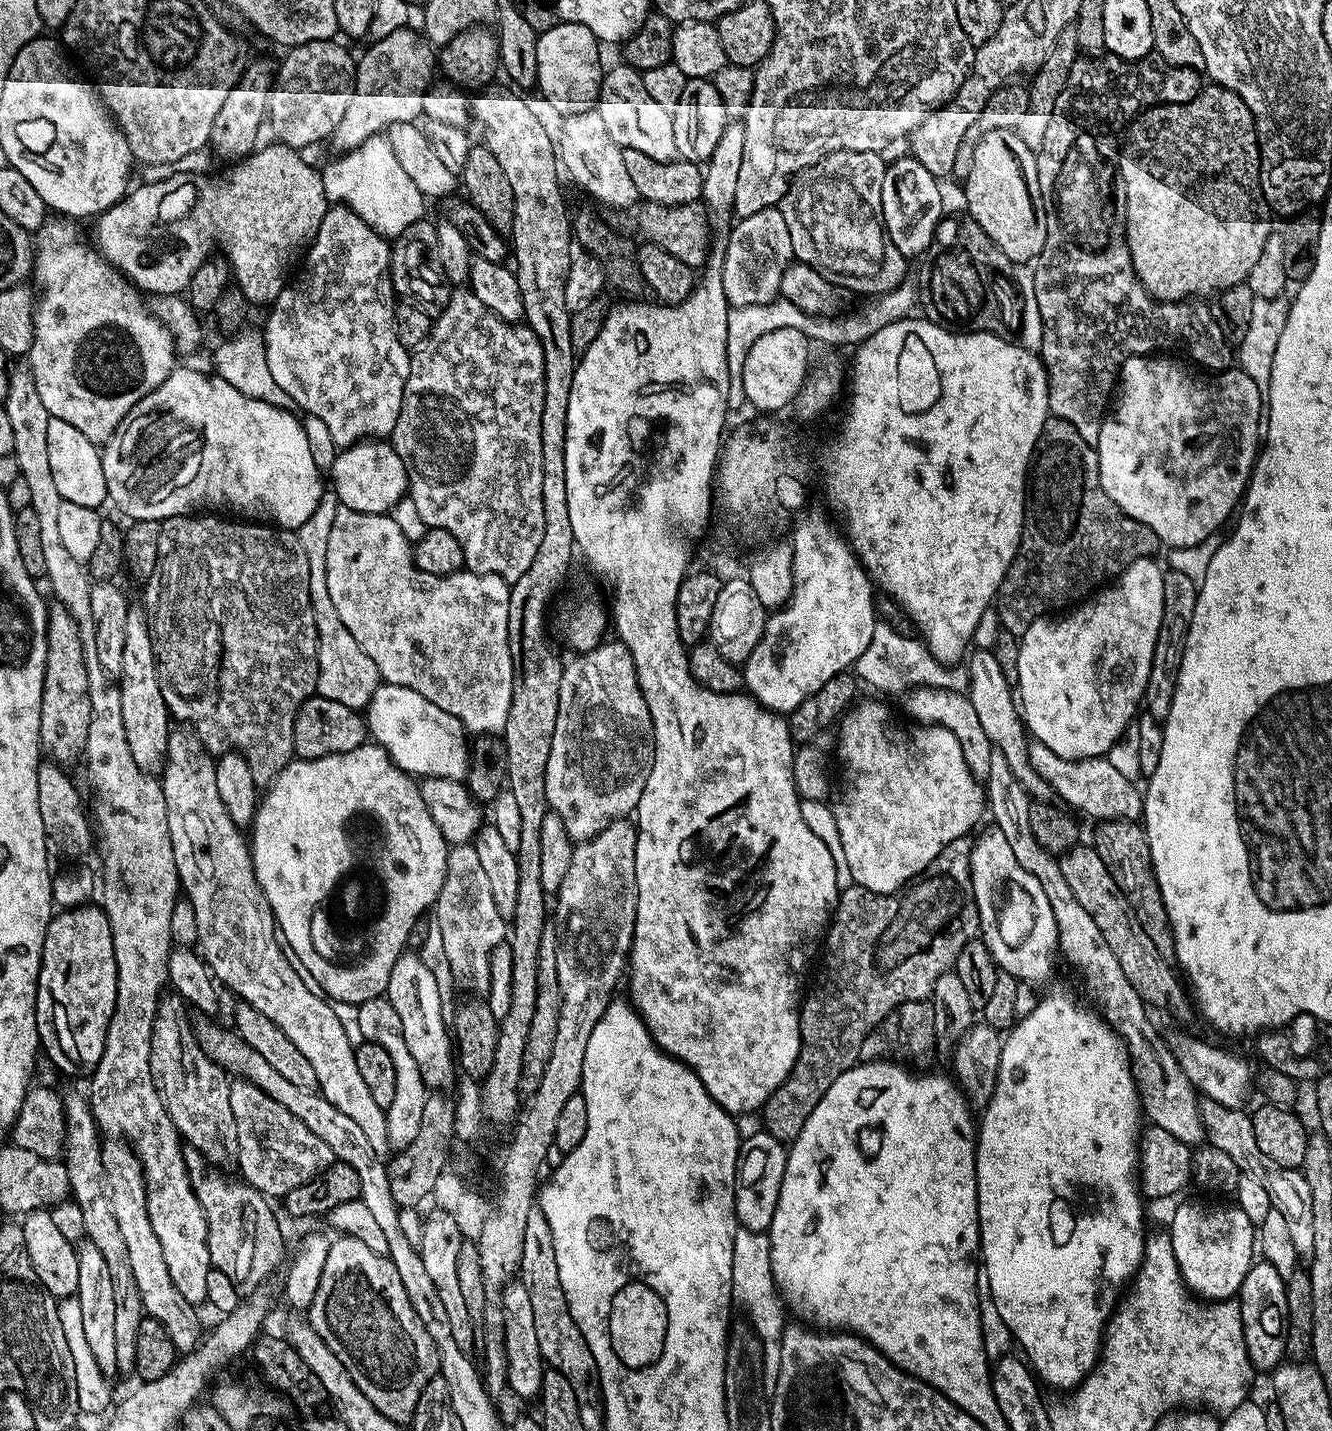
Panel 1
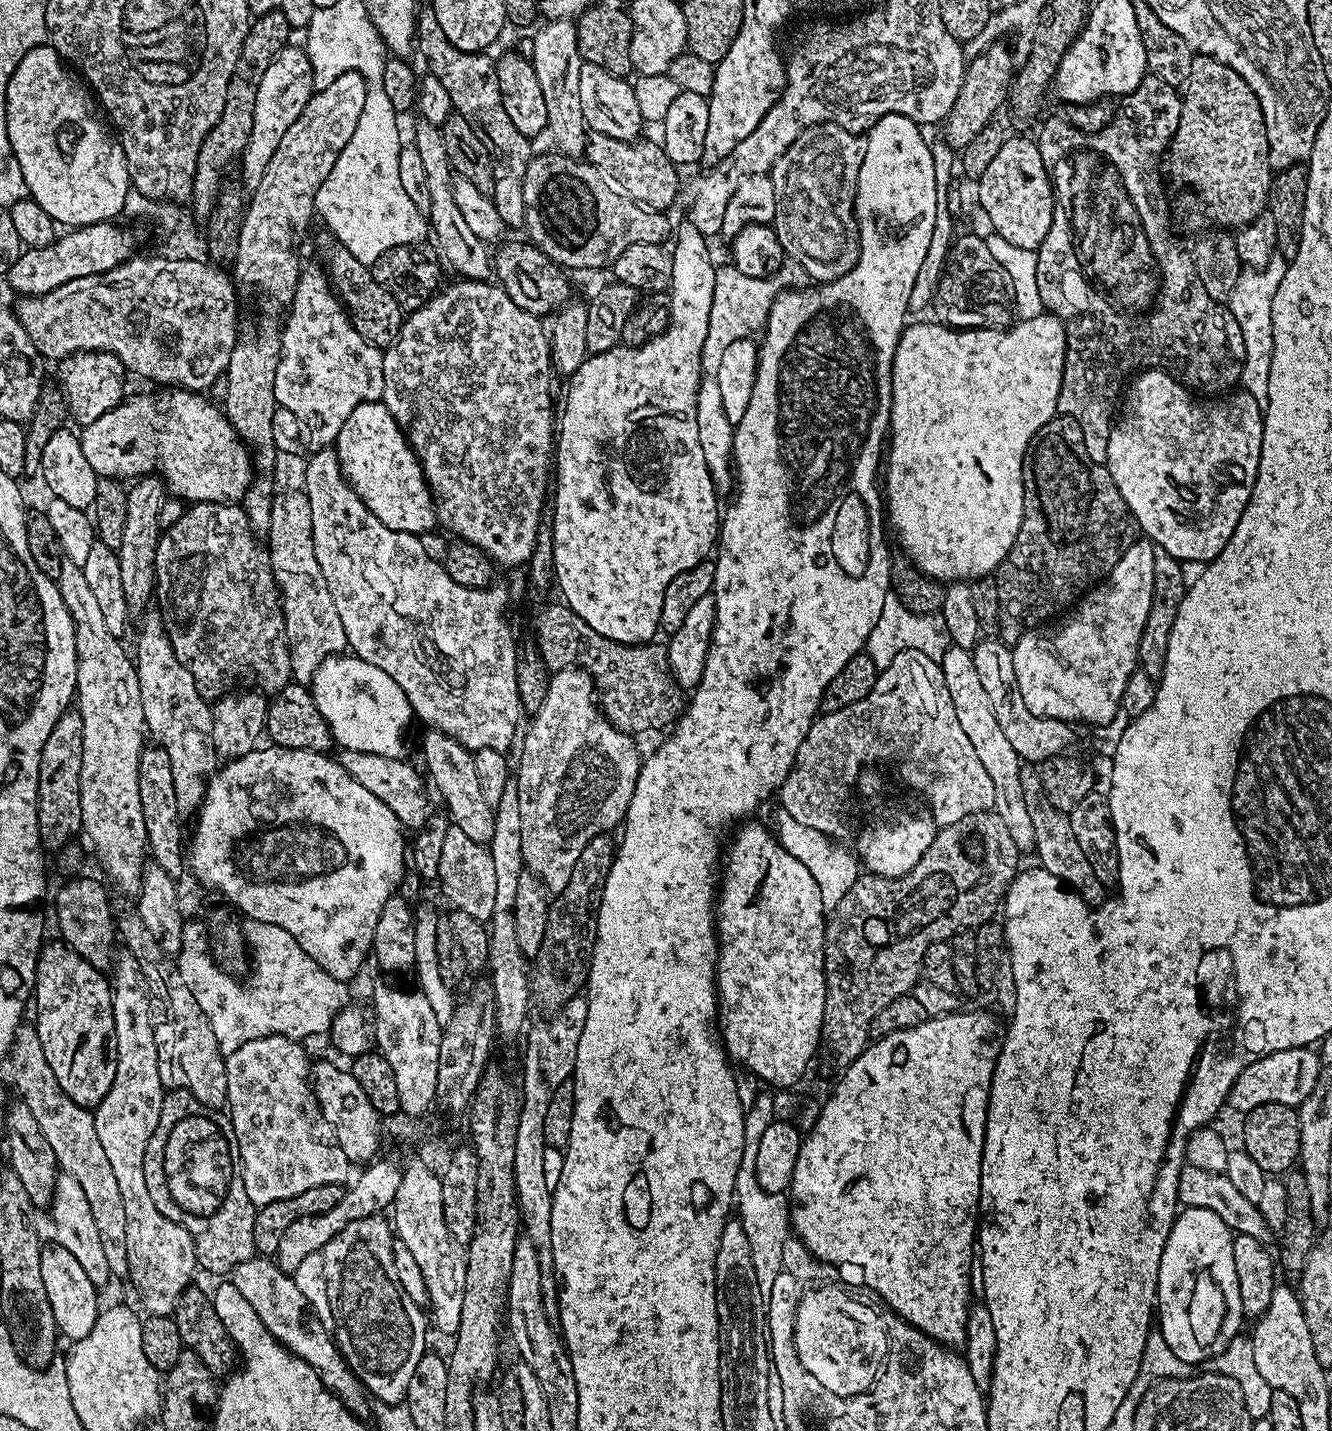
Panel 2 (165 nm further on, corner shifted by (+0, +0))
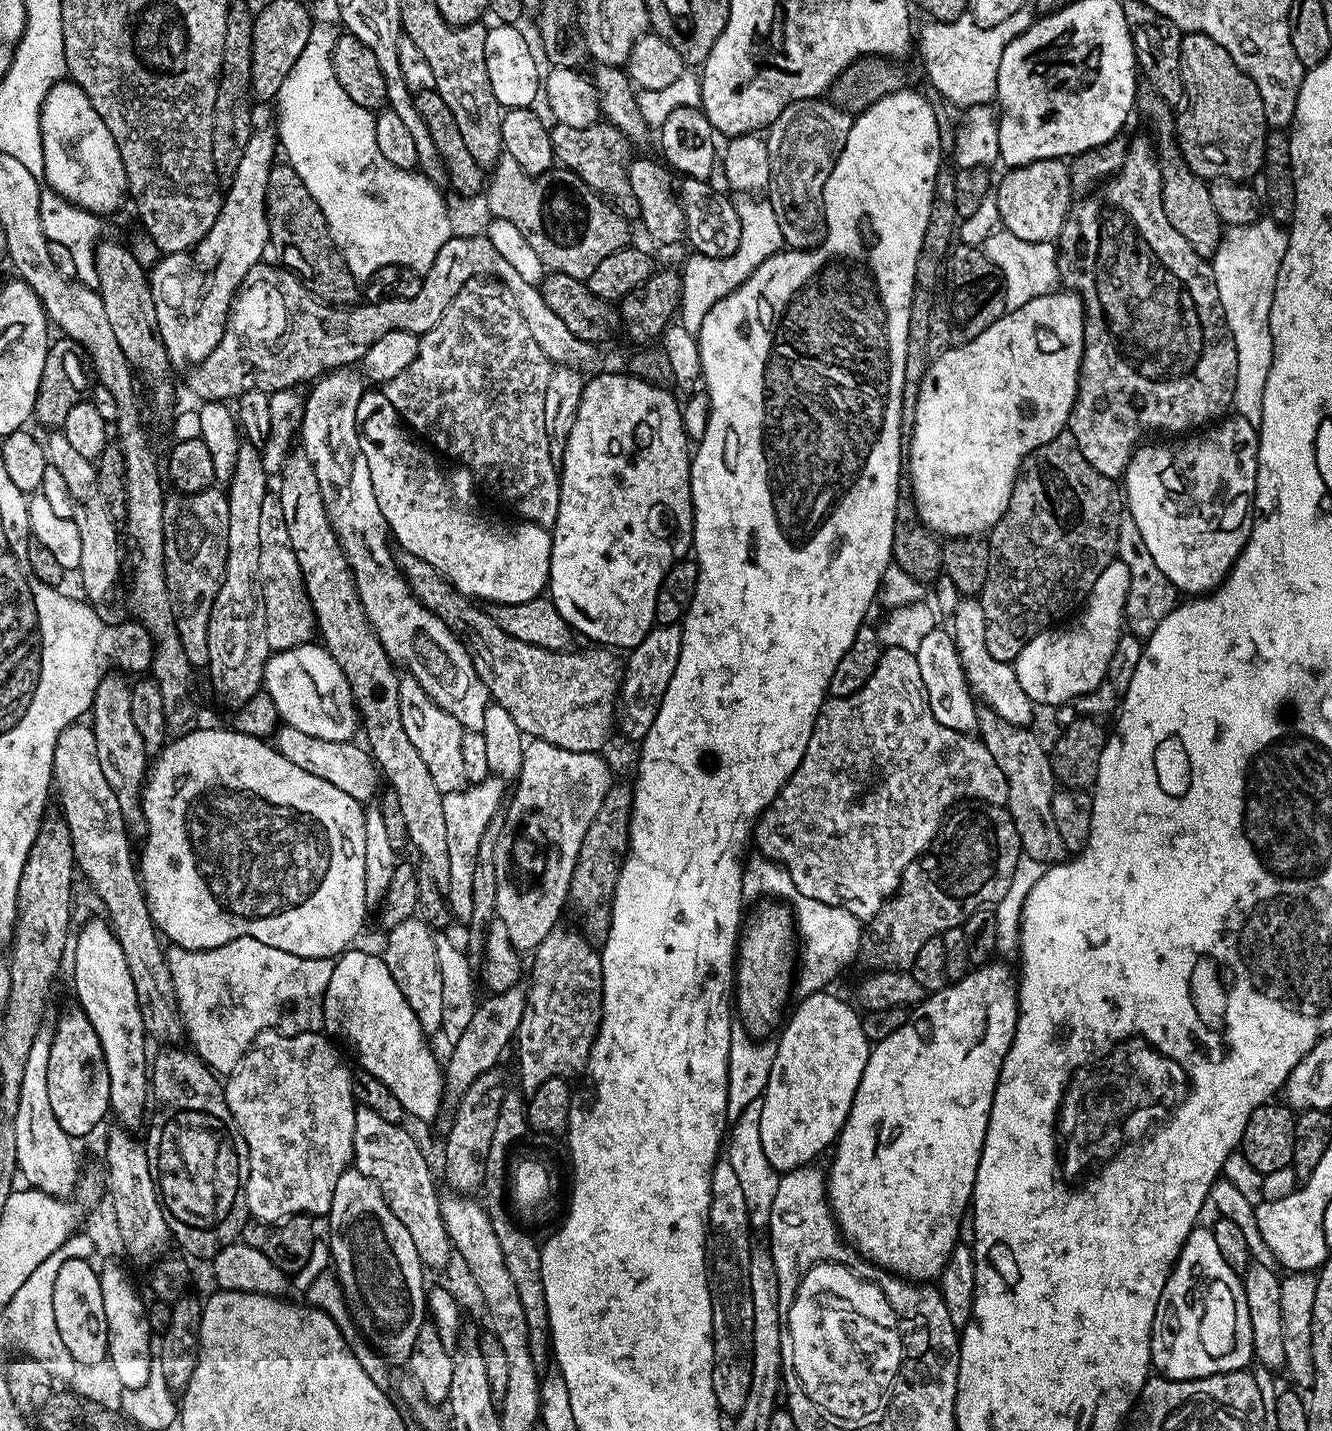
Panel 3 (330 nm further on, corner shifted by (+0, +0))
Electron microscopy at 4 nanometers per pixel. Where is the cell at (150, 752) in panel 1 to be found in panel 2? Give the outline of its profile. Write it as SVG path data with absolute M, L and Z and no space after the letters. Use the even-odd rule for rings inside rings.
M155 474L141 476L133 484L136 485L128 488L126 526L122 533L122 546L118 555L122 566L122 594L126 596L126 606L133 613L140 614L149 607L154 594L156 547L162 535L159 515L162 513L162 504L166 497L166 485Z

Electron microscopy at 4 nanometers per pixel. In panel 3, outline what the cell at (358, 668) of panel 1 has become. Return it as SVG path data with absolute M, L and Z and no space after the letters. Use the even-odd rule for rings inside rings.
M269 494L262 498L261 515L262 555L260 562L260 585L266 606L266 642L269 653L297 648L309 643L317 631L312 604L304 592L304 579L290 546L290 534L286 534L286 518L282 514L279 495Z

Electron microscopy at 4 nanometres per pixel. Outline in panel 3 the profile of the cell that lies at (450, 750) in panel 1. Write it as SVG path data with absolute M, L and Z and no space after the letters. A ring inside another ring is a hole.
M309 642L271 653L264 667L263 691L274 702L276 715L287 727L326 738L326 742L351 741L361 727L360 713L352 699L346 674L320 642Z

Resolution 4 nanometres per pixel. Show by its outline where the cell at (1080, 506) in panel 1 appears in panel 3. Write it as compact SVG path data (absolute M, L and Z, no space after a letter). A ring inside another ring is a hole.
M1065 430L1058 433L1050 442L1038 446L1024 459L1020 467L1020 473L1017 474L1014 482L1014 490L1010 494L1010 506L1006 506L1006 514L1002 514L1002 518L992 527L992 531L987 537L989 573L986 574L985 586L978 595L978 599L982 610L986 614L986 650L990 650L993 658L1009 662L1015 661L1016 656L1022 650L1022 646L1026 642L1030 642L1030 638L1034 638L1038 633L1053 627L1057 622L1063 621L1073 609L1083 605L1094 586L1094 582L1098 582L1098 574L1102 574L1102 570L1106 570L1106 566L1110 566L1110 562L1117 559L1116 543L1118 542L1118 526L1121 519L1121 485L1117 481L1106 478L1106 474L1098 474L1098 470L1094 470L1094 466L1090 466L1090 462L1086 462L1086 458L1082 458L1082 454L1074 442L1072 432Z

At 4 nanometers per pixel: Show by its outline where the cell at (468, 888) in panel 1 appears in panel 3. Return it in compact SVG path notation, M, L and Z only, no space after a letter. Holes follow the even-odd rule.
M490 774L482 782L469 784L463 792L444 793L442 815L446 818L446 843L450 850L450 882L446 895L451 915L455 919L457 916L462 922L468 922L471 918L471 890L474 866L478 862L478 846L482 846L482 834L486 834L486 826L490 826L490 822L505 803L504 788L505 781Z

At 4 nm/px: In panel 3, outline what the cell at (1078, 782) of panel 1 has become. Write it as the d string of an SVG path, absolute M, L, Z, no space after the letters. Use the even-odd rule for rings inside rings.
M960 598L956 609L950 615L950 621L952 621L952 624L950 623L952 641L956 644L968 687L987 708L1006 718L1006 722L1014 722L1014 726L1019 728L1028 728L1031 725L1034 705L1026 690L1018 686L1015 667L1007 660L993 658L990 650L986 650L986 614L979 599Z

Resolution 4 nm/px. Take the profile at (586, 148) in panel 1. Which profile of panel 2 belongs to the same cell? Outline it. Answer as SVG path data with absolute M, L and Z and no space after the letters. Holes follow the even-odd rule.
M570 18L549 19L541 23L532 40L530 59L534 66L535 77L541 84L542 98L545 99L547 131L554 135L557 149L566 156L576 159L584 156L587 144L588 127L582 112L581 66L584 63L579 52L577 23Z

